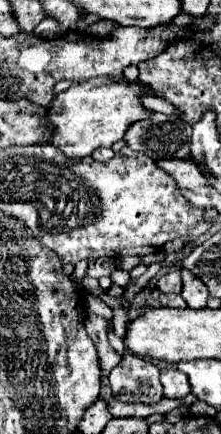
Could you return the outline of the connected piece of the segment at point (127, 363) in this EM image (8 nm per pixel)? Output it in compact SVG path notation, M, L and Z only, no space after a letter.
M125 355L111 371L111 393L123 403L159 403L163 387L159 383L159 369L137 355Z

